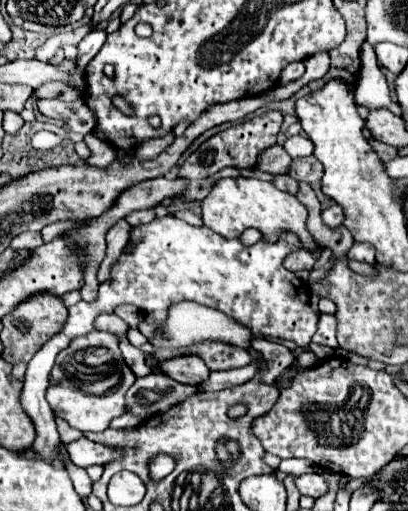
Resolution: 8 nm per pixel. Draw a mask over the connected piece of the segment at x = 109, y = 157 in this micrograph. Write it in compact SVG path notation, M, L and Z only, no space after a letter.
M85 136L85 142L87 142L87 146L89 146L91 152L93 152L91 158L87 160L87 164L105 168L105 166L109 166L109 164L115 160L115 152L111 150L111 146L105 144L105 142L101 142L99 138L95 138L95 136Z

